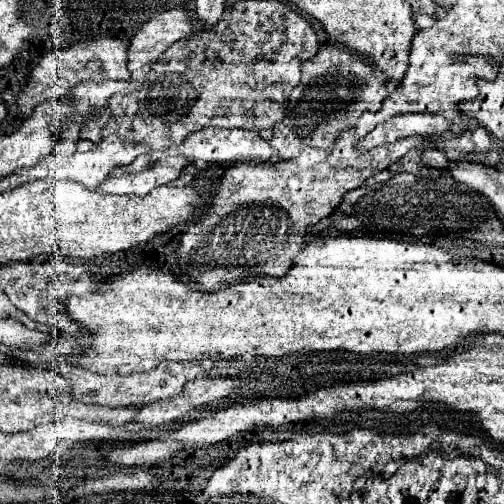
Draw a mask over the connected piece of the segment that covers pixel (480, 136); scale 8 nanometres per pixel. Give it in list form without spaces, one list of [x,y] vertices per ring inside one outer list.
[[[477,127],[471,132],[471,139],[475,144],[475,153],[490,151],[494,143],[483,127]]]

